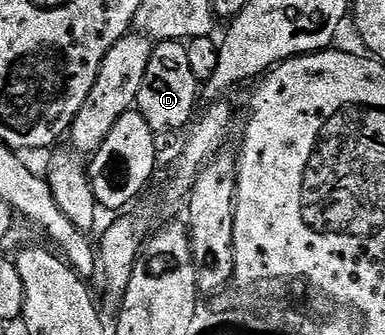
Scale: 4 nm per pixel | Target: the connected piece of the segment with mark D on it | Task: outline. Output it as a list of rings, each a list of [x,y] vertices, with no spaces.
[[[177,40],[155,43],[148,70],[144,74],[144,82],[140,82],[136,105],[137,111],[141,112],[150,129],[156,134],[162,134],[172,131],[173,128],[182,128],[186,123],[189,125],[195,119],[194,107],[198,104],[198,92],[200,96],[200,82],[196,74],[192,74],[186,44]]]

